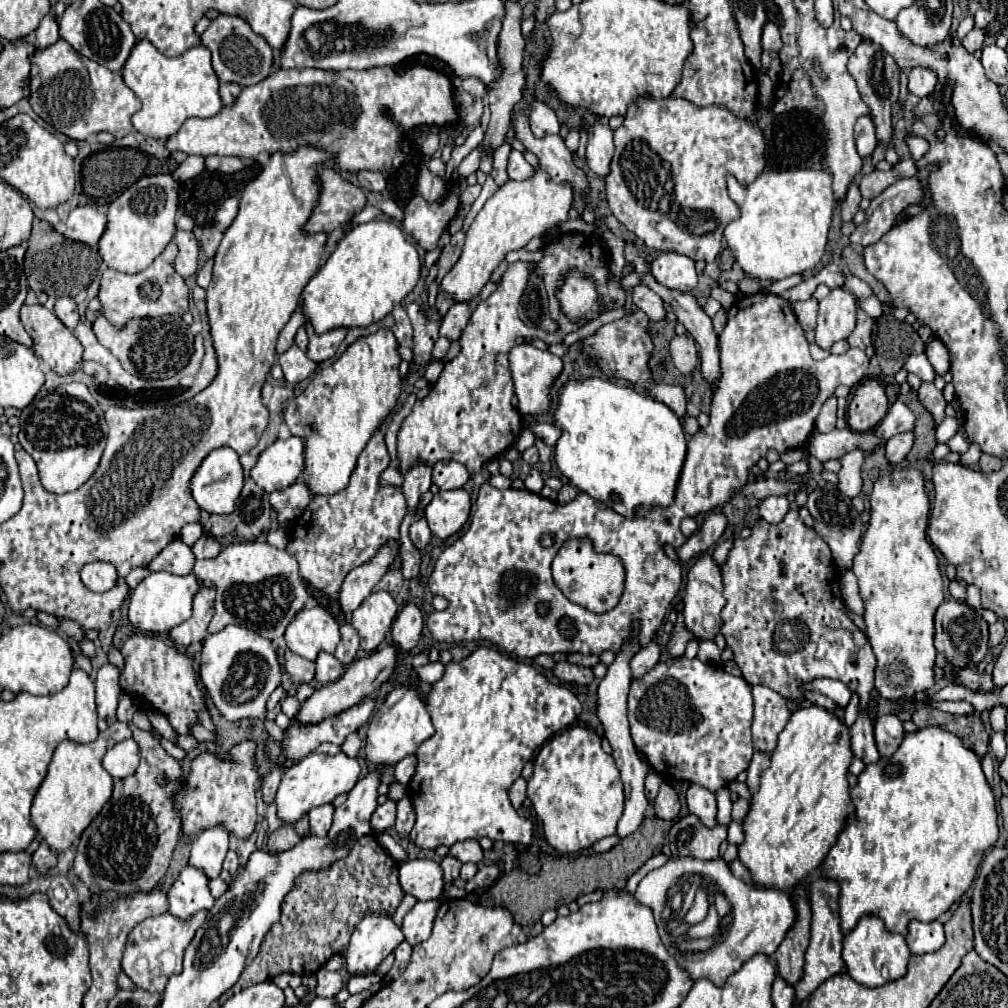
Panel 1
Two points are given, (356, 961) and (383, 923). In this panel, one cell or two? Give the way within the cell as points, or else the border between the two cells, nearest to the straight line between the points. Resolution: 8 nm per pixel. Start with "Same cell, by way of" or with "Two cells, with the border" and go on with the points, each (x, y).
Same cell, by way of (354, 955), (361, 949)

